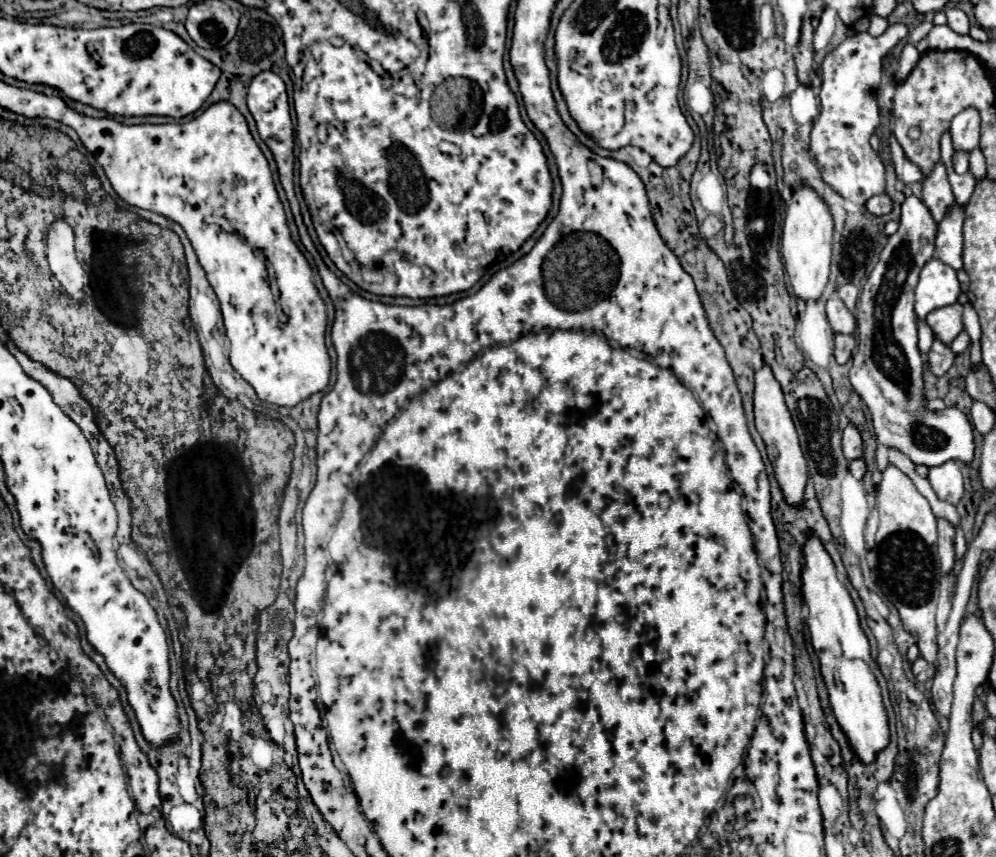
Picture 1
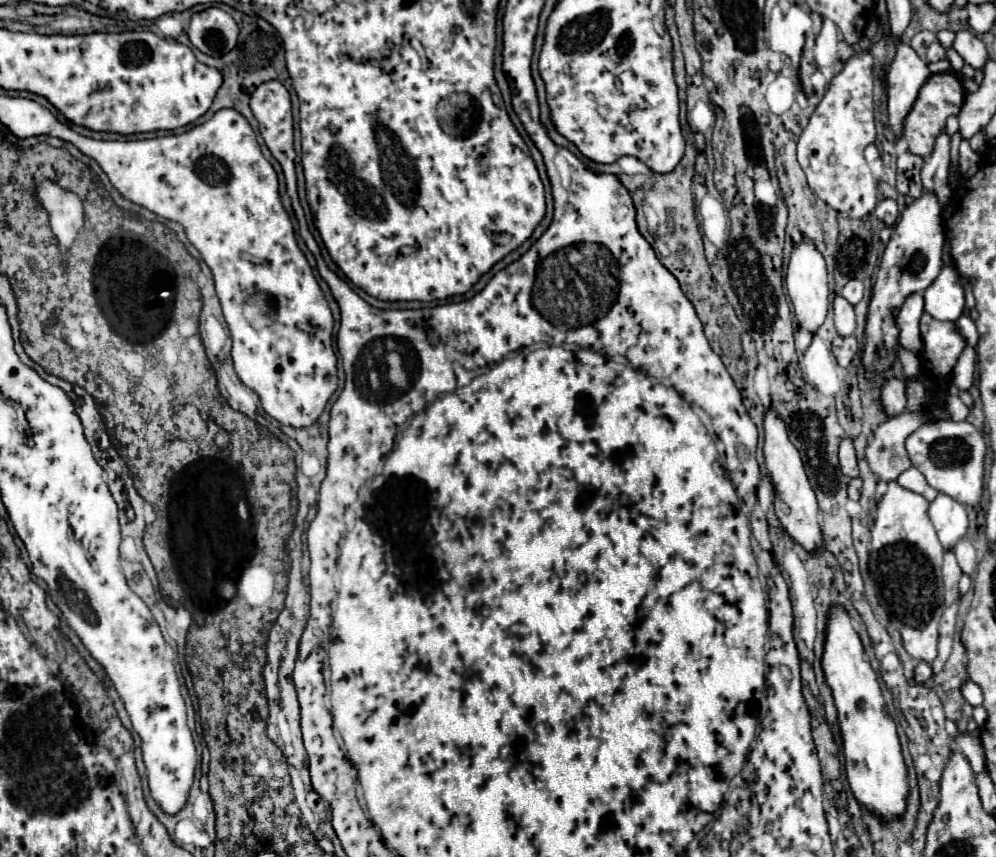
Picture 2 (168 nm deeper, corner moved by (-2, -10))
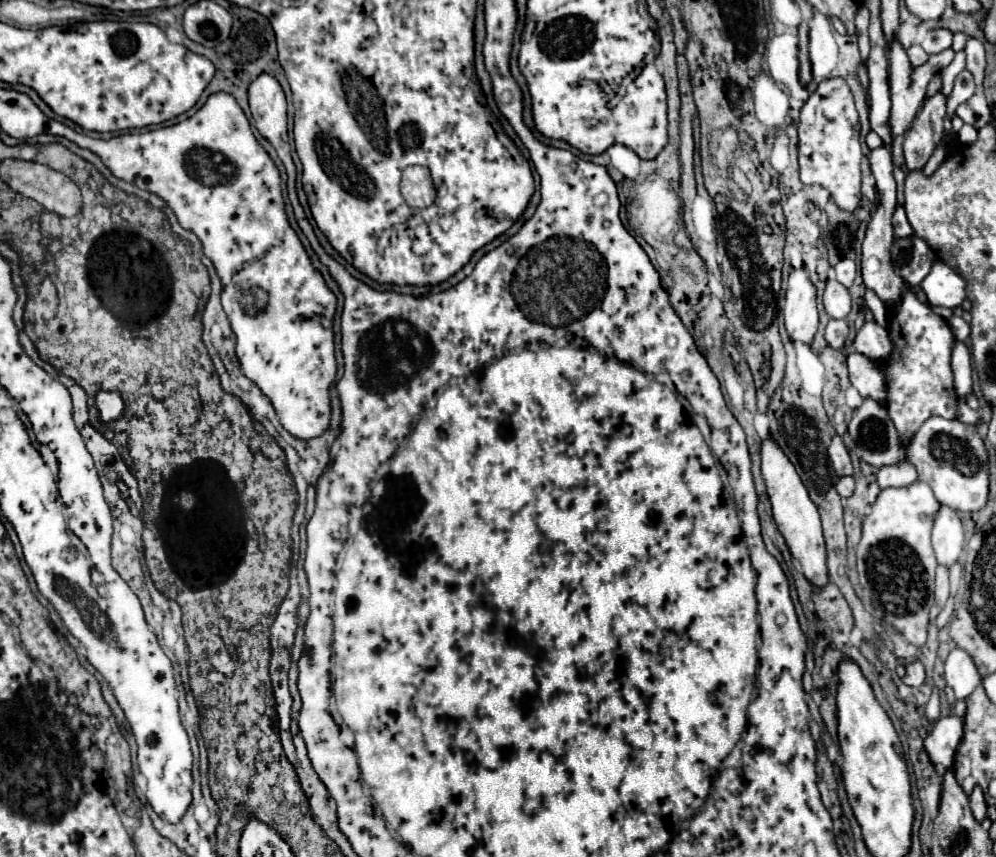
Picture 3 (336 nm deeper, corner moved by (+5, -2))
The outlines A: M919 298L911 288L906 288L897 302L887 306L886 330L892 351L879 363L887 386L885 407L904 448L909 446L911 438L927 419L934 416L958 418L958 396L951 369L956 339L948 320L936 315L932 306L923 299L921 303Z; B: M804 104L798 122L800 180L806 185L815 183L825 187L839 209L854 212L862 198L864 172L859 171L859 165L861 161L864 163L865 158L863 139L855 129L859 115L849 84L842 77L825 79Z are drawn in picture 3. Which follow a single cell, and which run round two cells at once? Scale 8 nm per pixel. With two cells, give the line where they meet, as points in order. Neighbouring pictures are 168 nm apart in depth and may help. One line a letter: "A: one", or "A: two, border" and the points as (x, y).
A: one
B: one

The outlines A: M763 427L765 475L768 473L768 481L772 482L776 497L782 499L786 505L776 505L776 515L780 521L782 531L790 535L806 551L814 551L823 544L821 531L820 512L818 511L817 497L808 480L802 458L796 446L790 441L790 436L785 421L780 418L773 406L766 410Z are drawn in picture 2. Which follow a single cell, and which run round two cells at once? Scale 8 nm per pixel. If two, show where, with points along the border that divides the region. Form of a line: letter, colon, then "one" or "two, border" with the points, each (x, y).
A: one

